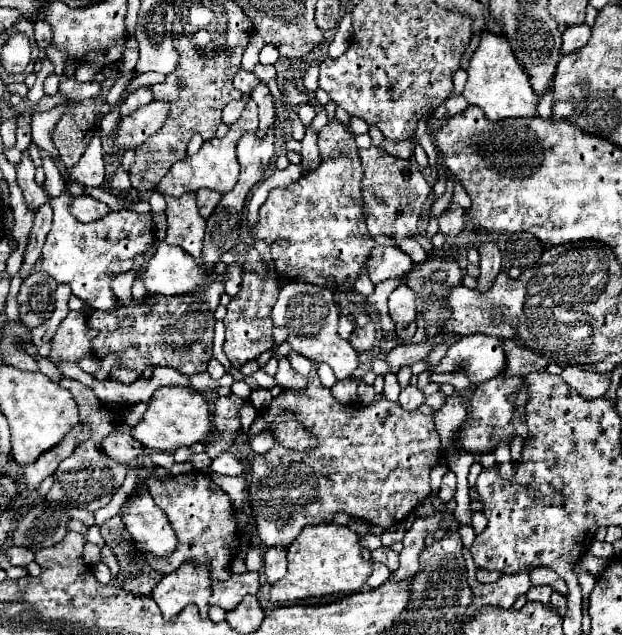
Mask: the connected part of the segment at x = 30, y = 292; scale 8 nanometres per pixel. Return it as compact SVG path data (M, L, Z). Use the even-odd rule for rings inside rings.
M33 272L27 278L23 278L17 302L19 302L19 320L35 328L43 324L47 318L51 318L55 310L55 288L57 282L49 278L47 272Z

